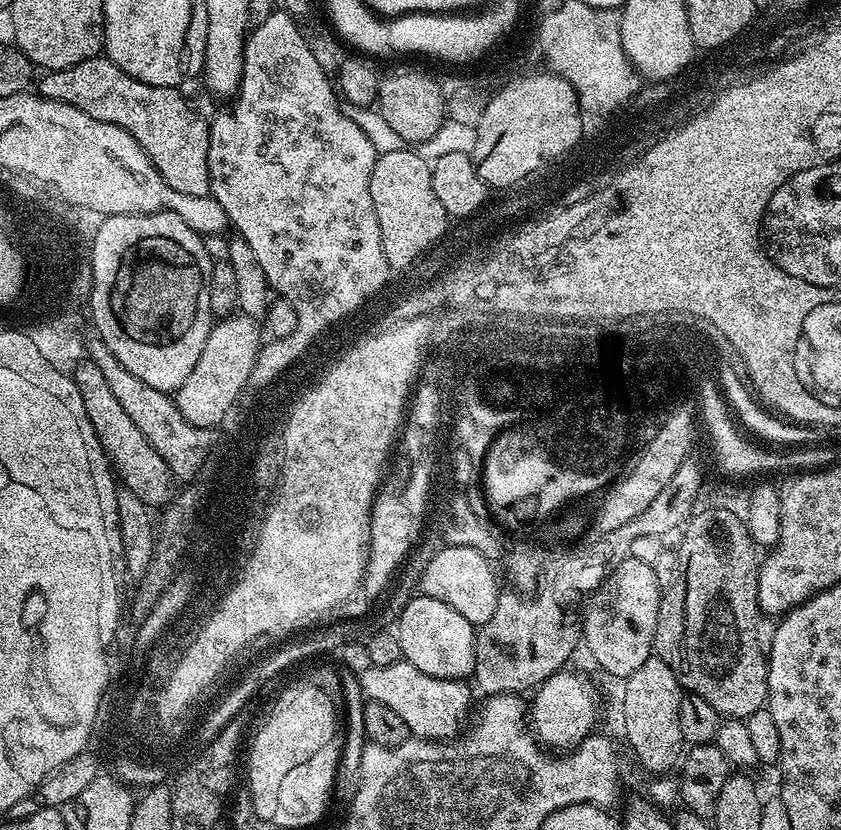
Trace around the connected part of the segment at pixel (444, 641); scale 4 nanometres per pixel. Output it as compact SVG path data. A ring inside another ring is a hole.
M416 594L405 603L394 621L394 633L401 647L403 659L410 666L418 666L430 678L467 681L474 673L476 661L476 628L458 614L458 610L430 598Z

